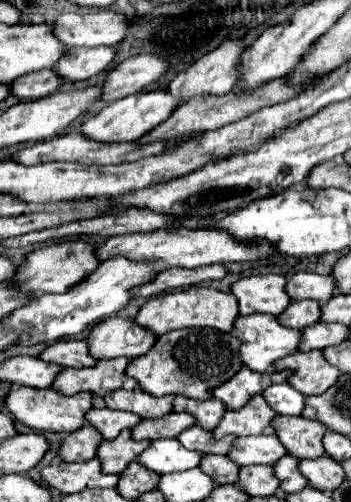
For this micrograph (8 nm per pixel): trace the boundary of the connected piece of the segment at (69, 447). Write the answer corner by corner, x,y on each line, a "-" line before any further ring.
84,425
82,429
70,433
62,441
60,457
64,461
90,461
96,457
100,443
102,443
102,435
94,427

